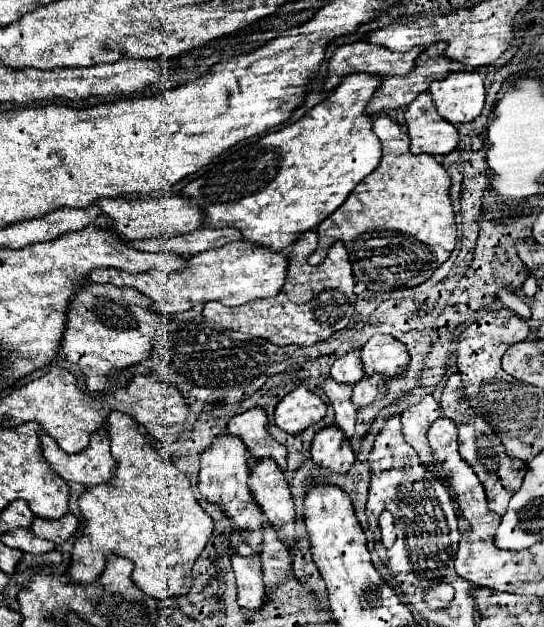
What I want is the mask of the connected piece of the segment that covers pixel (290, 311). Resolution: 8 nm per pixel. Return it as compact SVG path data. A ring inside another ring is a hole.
M303 233L289 251L289 273L285 287L273 299L257 299L241 307L225 307L217 301L209 301L203 309L205 319L219 323L225 329L247 333L251 337L261 337L273 345L301 345L309 347L319 341L329 339L333 333L345 329L355 315L357 295L353 291L355 277L349 263L349 255L343 241L337 241L323 265L307 265L307 257L317 249L317 233Z

